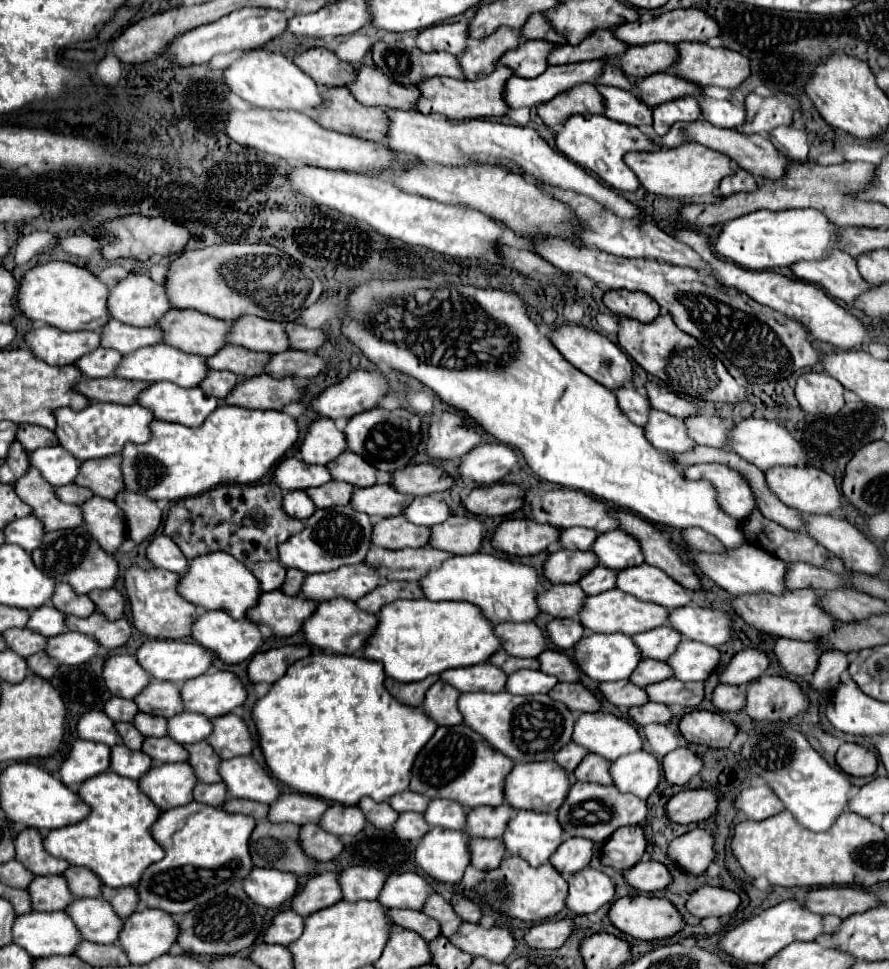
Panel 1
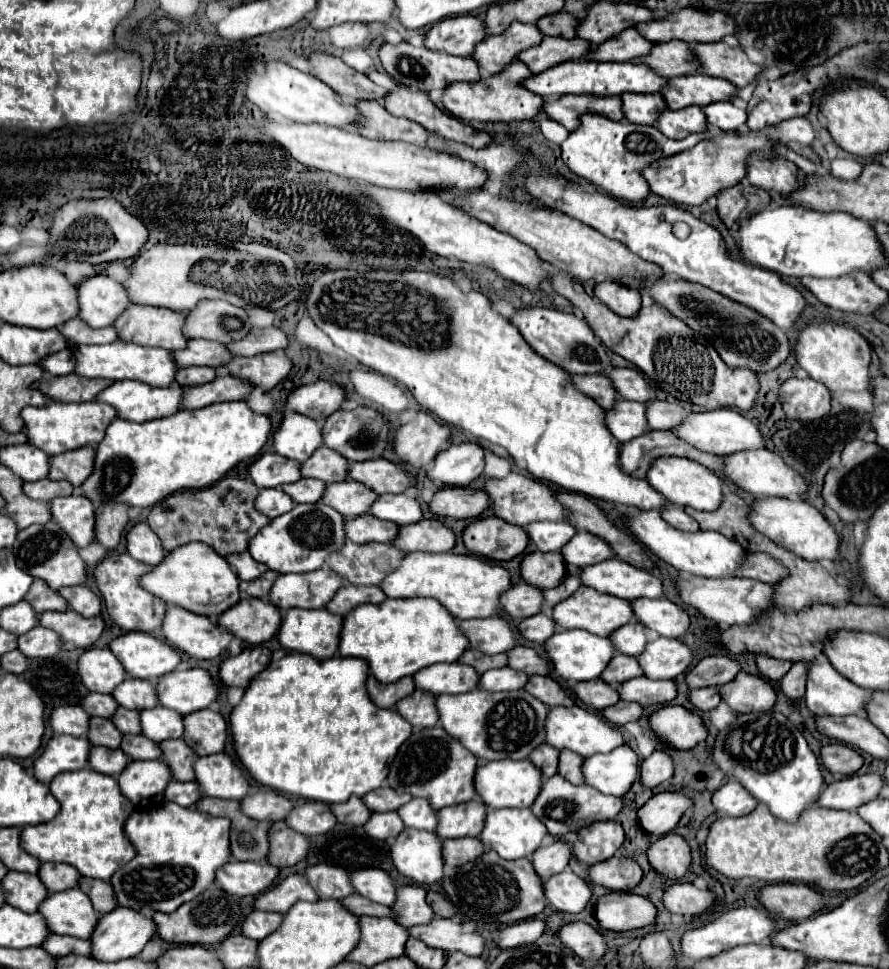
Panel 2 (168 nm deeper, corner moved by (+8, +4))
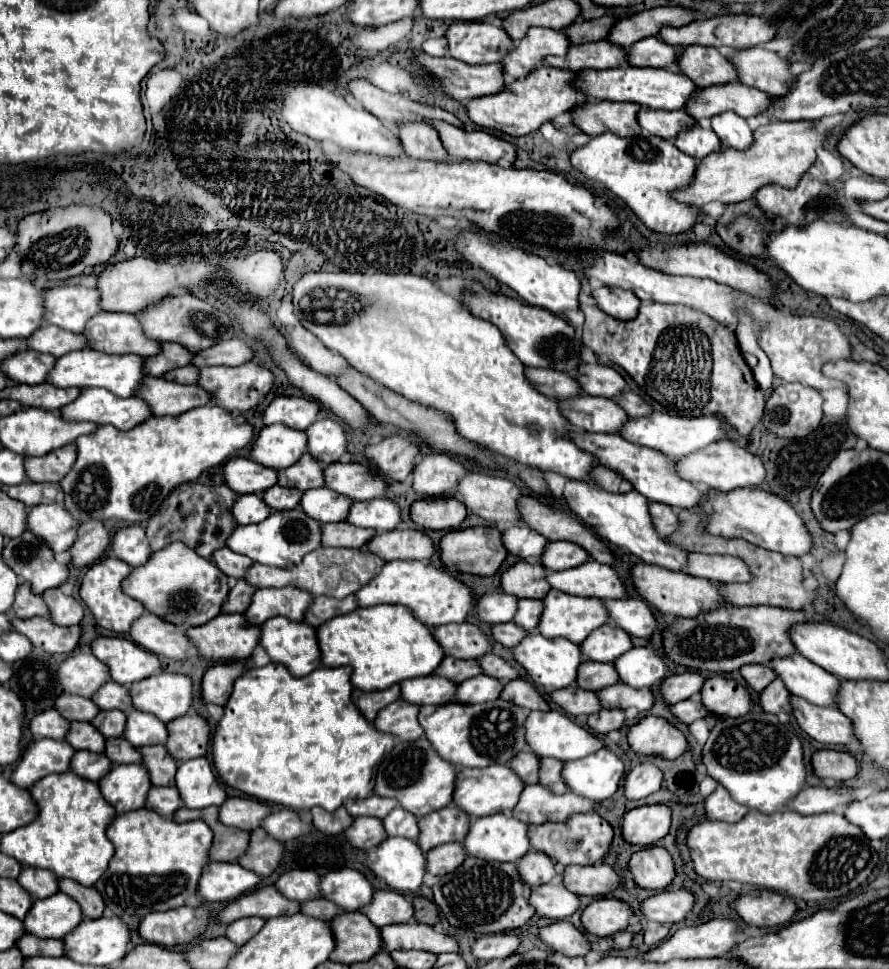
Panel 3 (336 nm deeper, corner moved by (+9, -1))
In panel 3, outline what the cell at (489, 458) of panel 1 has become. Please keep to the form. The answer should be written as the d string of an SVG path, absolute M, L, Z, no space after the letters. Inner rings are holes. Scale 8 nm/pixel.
M432 452L414 466L412 488L424 496L442 496L458 486L468 468L450 454Z

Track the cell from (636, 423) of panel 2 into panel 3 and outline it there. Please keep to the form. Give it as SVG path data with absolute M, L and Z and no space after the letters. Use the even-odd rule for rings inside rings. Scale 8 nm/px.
M584 394L582 398L570 398L560 402L562 414L566 420L584 432L604 432L604 434L620 434L620 430L628 422L626 410L610 398L596 398Z

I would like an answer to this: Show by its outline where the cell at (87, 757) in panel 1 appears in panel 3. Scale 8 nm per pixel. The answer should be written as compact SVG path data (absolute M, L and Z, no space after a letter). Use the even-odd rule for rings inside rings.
M36 740L26 748L10 778L16 786L32 788L48 774L68 772L74 754L76 750L66 740Z

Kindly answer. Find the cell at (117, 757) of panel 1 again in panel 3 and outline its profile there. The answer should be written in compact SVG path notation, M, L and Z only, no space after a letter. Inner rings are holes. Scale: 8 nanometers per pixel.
M78 750L72 758L72 770L88 780L102 780L112 768L112 762L108 760L106 754L94 754L88 750Z

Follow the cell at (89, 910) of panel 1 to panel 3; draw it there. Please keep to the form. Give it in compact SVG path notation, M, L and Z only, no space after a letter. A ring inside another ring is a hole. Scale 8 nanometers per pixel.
M56 892L32 904L24 918L24 928L38 938L66 938L82 920L84 914L80 904L68 894Z

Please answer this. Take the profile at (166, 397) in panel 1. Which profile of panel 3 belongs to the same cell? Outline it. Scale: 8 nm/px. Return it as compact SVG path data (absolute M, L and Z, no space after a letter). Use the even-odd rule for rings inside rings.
M88 388L82 390L76 402L60 410L64 418L90 420L96 424L112 424L120 430L128 430L146 422L152 416L150 408L142 398L116 398L110 390Z

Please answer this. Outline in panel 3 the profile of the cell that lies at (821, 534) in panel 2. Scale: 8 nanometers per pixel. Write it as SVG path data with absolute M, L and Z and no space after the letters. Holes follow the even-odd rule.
M732 490L732 492L708 492L704 506L712 506L708 532L726 538L744 538L746 542L764 550L774 550L784 556L806 556L812 550L812 534L806 528L800 514L780 496L766 490Z

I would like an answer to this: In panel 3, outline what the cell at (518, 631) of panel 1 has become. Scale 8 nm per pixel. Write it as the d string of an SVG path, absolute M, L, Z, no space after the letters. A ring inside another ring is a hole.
M470 622L464 624L448 624L432 628L436 640L442 644L444 652L462 660L476 660L492 650L488 636Z

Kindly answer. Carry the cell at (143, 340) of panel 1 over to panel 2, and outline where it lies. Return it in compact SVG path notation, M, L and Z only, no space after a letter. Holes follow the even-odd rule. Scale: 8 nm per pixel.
M75 317L73 321L65 321L65 325L59 325L59 331L73 345L101 345L101 343L111 343L119 339L113 327L91 329L81 319L75 319Z

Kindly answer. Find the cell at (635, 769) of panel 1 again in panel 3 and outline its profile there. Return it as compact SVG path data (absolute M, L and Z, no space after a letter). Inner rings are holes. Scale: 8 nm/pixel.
M610 750L564 764L564 780L570 792L594 798L594 802L608 800L620 788L622 776L624 762Z

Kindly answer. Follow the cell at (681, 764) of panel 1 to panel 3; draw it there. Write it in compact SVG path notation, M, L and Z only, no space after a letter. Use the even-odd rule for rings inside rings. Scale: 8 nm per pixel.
M642 762L630 770L624 782L624 794L630 800L640 800L660 790L662 786L662 770L650 762Z

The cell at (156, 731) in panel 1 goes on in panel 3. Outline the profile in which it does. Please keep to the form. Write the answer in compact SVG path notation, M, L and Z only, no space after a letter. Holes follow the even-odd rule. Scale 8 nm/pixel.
M110 710L110 712L100 712L98 718L92 720L92 724L106 736L106 738L118 738L124 734L126 726L126 714L120 710Z

